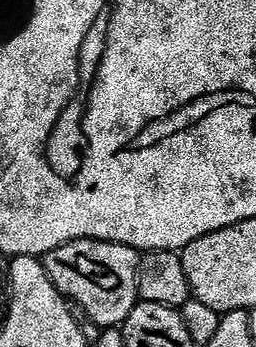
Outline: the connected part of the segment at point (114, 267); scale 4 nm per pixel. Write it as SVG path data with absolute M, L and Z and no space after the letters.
M74 240L42 257L47 277L57 286L64 300L80 307L102 329L117 328L127 321L139 298L139 262L137 248L108 240Z

